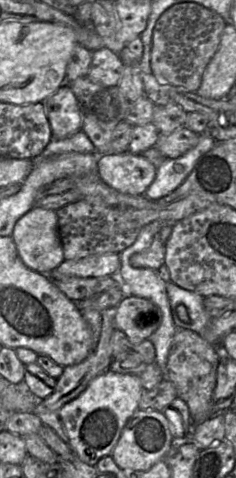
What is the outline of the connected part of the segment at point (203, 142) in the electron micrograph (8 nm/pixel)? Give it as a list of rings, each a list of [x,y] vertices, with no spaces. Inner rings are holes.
[[[207,132],[199,134],[199,142],[178,158],[166,158],[156,168],[156,176],[145,191],[150,200],[159,200],[176,190],[193,170],[199,158],[213,148],[216,140]]]

